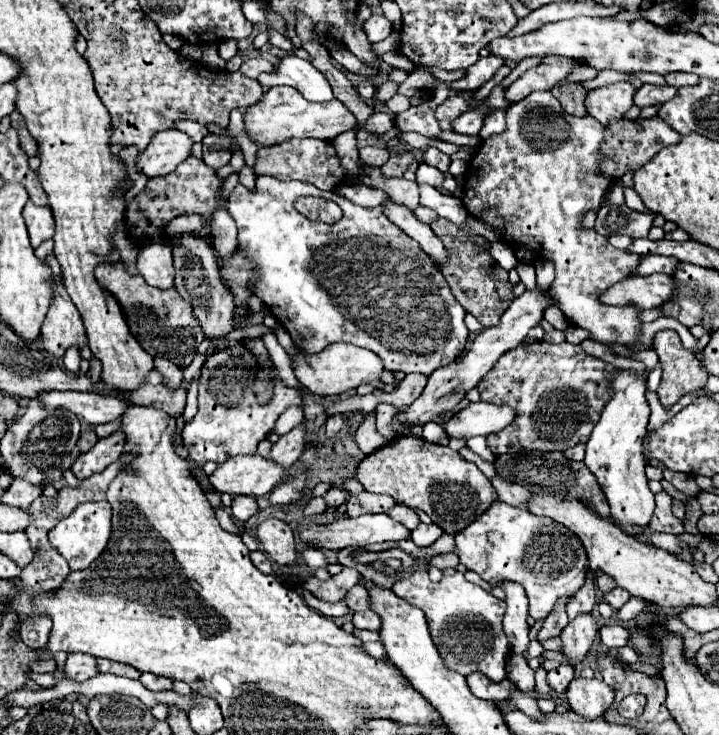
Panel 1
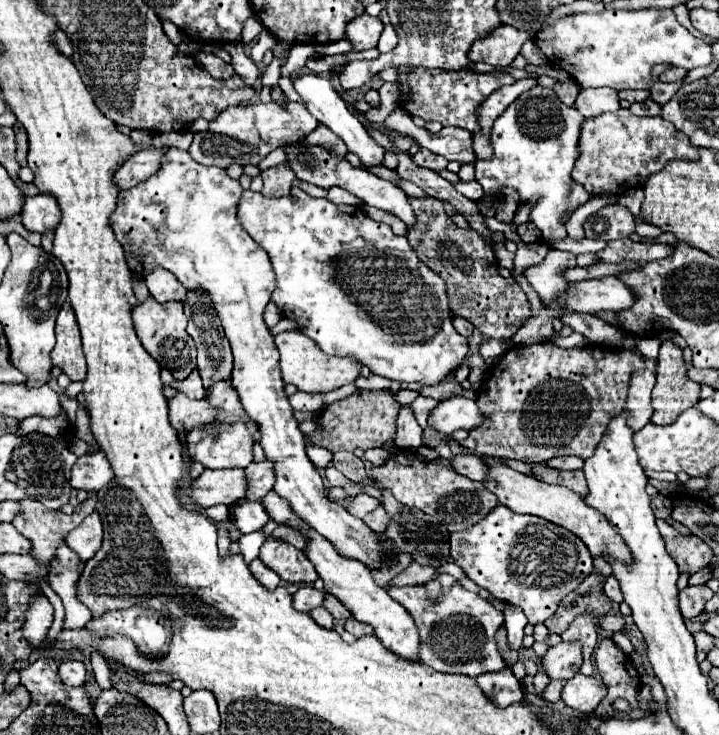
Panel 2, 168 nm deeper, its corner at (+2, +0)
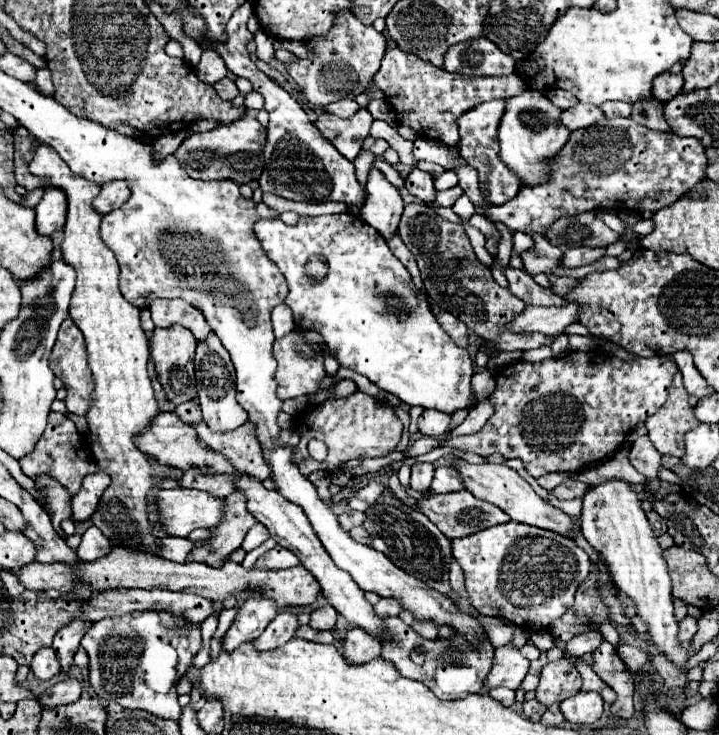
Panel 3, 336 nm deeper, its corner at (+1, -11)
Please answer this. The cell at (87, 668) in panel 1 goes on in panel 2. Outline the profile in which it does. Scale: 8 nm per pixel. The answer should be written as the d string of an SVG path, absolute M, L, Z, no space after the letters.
M78 660L62 662L60 668L58 668L58 676L68 686L84 686L84 682L86 682L86 666L84 666L84 662L78 662Z

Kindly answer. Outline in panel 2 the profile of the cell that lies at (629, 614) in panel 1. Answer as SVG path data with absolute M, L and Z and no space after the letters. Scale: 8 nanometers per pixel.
M606 614L598 620L598 626L608 632L618 632L624 628L624 616L622 614Z

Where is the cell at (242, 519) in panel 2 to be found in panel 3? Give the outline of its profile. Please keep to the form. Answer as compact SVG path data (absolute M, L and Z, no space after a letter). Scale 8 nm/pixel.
M255 523L255 525L247 531L247 537L245 537L245 541L243 541L241 547L243 547L245 551L251 551L251 549L259 547L265 539L269 539L269 531L267 531L267 527L261 525L261 523Z

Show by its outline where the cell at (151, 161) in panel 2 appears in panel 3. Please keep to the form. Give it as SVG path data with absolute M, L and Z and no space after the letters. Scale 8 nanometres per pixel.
M119 179L119 181L109 181L101 187L101 193L95 197L95 209L103 211L107 215L109 211L121 207L129 199L129 183Z

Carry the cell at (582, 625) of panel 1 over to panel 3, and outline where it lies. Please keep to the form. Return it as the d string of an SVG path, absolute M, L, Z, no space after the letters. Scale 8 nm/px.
M563 657L543 667L541 681L535 693L537 693L537 701L541 701L543 705L551 705L555 701L573 697L575 693L579 693L579 689L581 689L581 675L573 667L573 663L569 663Z

